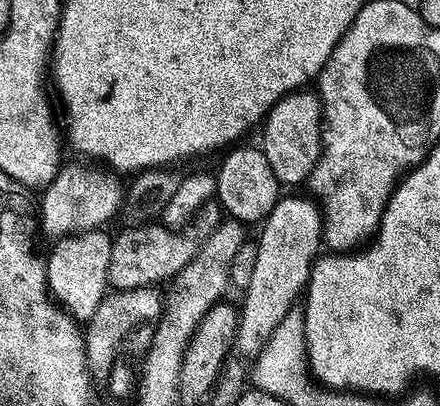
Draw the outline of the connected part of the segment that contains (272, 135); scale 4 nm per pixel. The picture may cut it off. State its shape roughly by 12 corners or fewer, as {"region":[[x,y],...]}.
{"region":[[308,90],[265,115],[260,149],[281,185],[320,158],[323,110]]}

